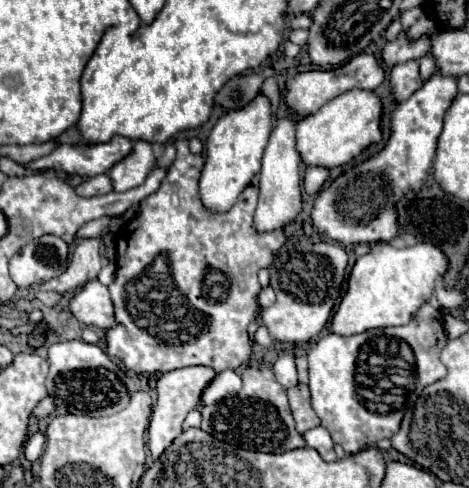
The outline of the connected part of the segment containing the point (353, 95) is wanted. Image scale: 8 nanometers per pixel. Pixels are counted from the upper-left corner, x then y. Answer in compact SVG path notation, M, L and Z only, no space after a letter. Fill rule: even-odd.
M348 90L296 124L296 150L308 166L336 168L348 164L368 146L382 140L382 112L382 98L376 92Z

